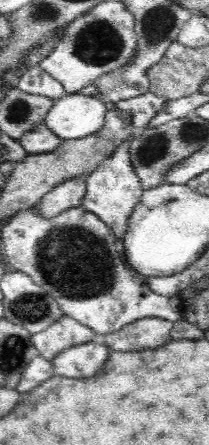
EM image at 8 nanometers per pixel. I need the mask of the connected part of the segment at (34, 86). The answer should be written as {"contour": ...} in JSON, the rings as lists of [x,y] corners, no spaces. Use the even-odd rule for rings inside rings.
{"contour":[[[39,64],[23,70],[18,78],[17,87],[28,94],[39,94],[54,101],[67,94],[63,84],[52,78]]]}

